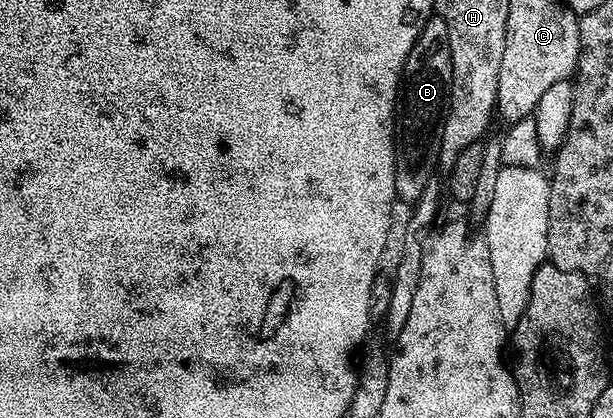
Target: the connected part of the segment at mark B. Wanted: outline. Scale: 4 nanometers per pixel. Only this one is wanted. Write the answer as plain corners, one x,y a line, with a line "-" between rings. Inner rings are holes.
433,16
422,28
414,48
410,48
396,99
394,188
401,203
415,204
440,166
442,128
446,128
446,116
450,112
451,91
450,32
446,28
446,20

